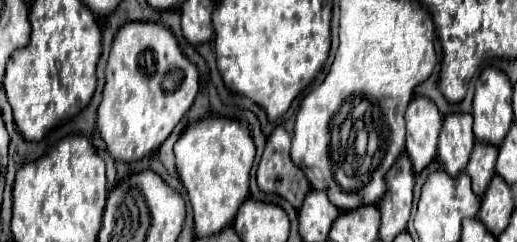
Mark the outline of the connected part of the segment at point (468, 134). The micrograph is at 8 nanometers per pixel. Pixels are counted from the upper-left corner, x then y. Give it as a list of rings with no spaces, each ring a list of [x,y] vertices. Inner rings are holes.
[[[448,114],[444,118],[438,142],[438,158],[450,176],[458,176],[470,160],[474,148],[472,114]]]

